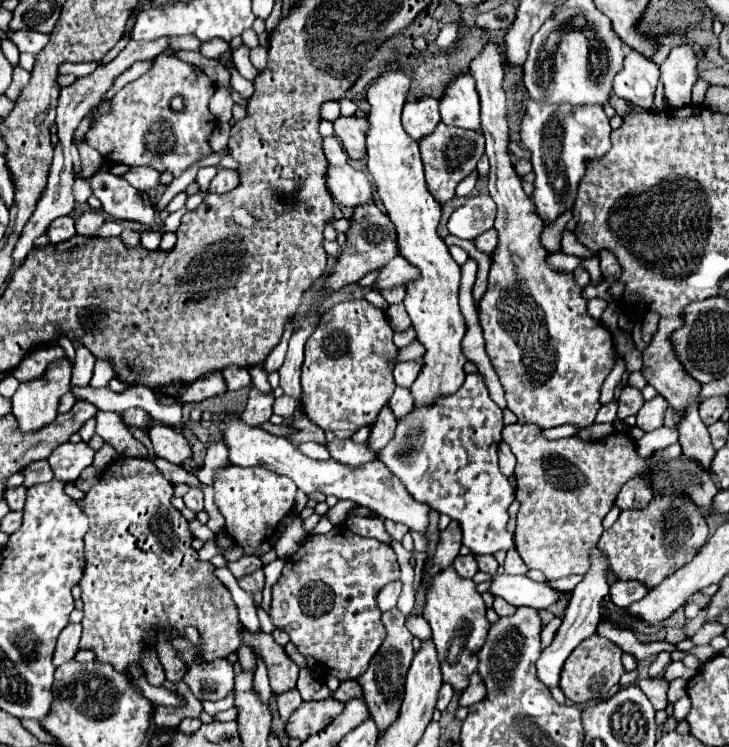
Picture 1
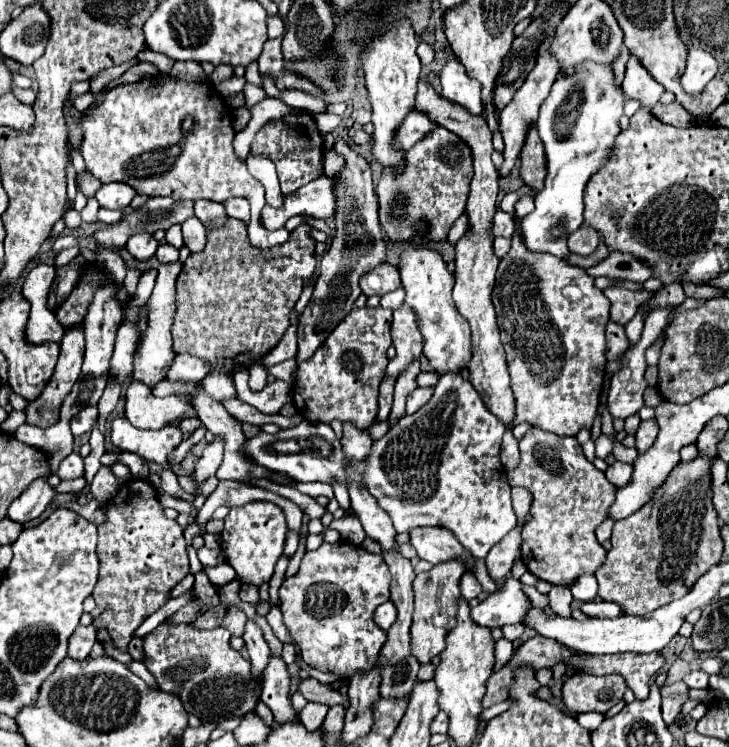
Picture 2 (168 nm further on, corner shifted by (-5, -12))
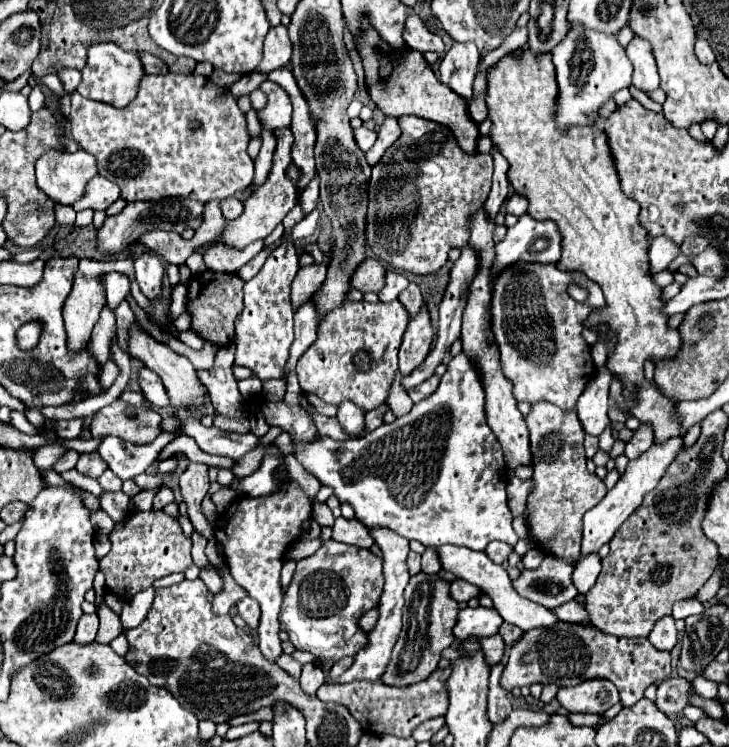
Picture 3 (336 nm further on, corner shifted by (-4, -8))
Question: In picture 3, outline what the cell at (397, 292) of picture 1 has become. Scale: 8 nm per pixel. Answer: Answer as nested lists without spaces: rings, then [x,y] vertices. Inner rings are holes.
[[[387,270],[385,272],[385,286],[377,296],[381,302],[393,302],[407,288],[407,284],[409,284],[409,280],[403,274],[399,274],[395,270]]]

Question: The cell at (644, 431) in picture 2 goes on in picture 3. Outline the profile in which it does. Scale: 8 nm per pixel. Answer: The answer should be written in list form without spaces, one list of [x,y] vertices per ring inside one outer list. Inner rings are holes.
[[[641,424],[641,426],[635,430],[633,438],[627,442],[627,446],[625,446],[625,456],[627,456],[629,460],[635,460],[635,458],[639,458],[643,452],[647,452],[651,446],[653,446],[651,426],[649,426],[649,424]]]

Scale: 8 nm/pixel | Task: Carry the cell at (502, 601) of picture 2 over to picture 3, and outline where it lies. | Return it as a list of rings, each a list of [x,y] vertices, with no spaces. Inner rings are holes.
[[[465,608],[459,612],[457,616],[457,624],[453,628],[455,640],[469,640],[469,638],[487,638],[499,632],[499,626],[503,624],[501,616],[497,614],[497,610],[489,610],[489,608]]]

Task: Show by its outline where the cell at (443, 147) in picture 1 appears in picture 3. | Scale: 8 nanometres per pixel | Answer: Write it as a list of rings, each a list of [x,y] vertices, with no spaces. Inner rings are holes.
[[[399,116],[397,120],[401,124],[399,140],[389,146],[379,164],[373,166],[373,176],[369,182],[369,208],[365,214],[365,238],[373,256],[389,264],[389,268],[427,276],[445,266],[451,248],[465,248],[469,244],[469,216],[481,208],[489,196],[491,166],[485,156],[469,156],[463,152],[449,128],[441,124],[419,116]]]

